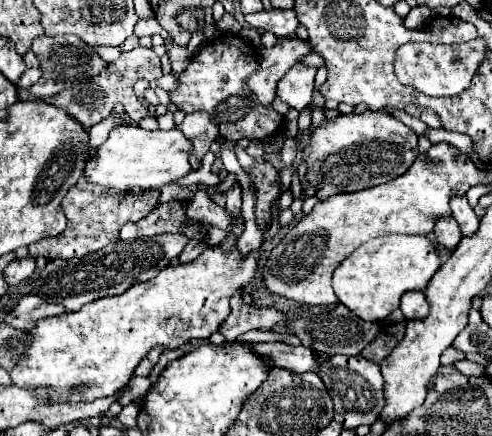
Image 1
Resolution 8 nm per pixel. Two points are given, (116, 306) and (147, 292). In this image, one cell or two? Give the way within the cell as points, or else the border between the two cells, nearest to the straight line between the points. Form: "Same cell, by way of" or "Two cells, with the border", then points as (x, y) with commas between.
Same cell, by way of (140, 301)

